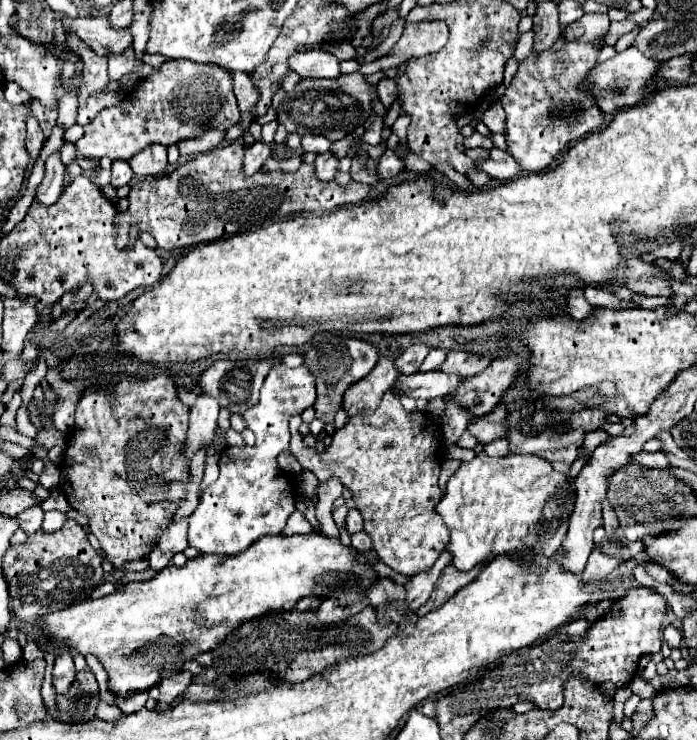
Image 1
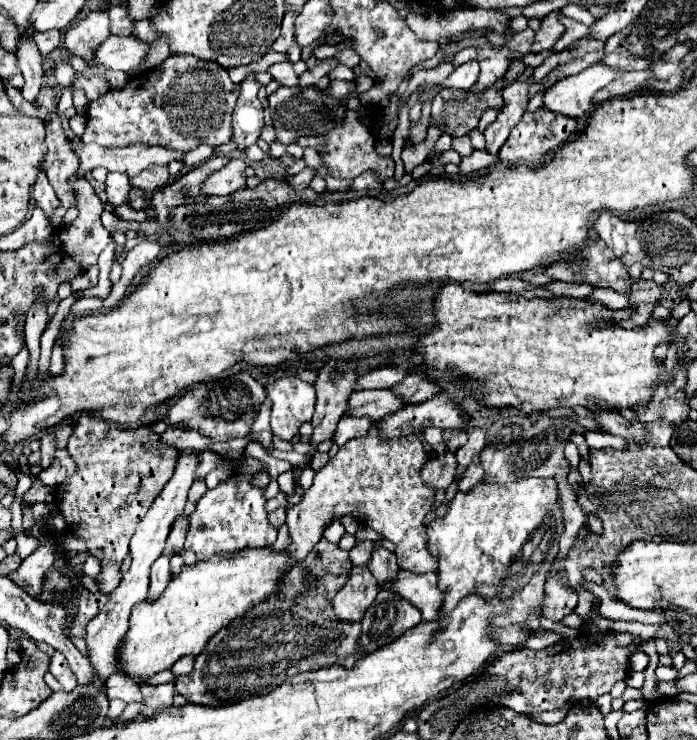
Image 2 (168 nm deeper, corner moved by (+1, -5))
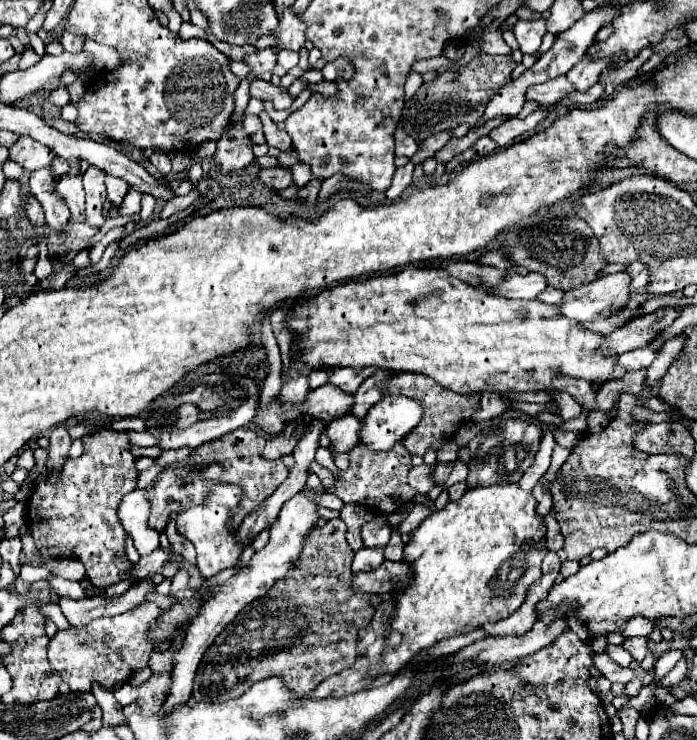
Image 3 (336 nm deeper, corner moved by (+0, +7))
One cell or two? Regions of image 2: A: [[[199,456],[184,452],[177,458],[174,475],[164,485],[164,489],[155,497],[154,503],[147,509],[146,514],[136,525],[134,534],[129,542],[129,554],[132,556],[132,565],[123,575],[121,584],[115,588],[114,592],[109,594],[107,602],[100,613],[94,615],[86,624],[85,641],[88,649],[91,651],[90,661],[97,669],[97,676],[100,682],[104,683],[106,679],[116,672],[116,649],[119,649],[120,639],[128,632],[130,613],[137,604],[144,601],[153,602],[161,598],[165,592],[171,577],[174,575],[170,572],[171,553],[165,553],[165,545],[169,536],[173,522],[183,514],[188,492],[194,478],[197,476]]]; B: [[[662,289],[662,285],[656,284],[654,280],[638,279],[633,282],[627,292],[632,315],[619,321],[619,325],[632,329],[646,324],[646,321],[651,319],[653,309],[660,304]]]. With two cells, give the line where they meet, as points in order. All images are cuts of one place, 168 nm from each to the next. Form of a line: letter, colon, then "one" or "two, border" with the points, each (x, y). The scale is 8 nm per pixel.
A: two, border (163, 551), (150, 567), (145, 600)
B: one

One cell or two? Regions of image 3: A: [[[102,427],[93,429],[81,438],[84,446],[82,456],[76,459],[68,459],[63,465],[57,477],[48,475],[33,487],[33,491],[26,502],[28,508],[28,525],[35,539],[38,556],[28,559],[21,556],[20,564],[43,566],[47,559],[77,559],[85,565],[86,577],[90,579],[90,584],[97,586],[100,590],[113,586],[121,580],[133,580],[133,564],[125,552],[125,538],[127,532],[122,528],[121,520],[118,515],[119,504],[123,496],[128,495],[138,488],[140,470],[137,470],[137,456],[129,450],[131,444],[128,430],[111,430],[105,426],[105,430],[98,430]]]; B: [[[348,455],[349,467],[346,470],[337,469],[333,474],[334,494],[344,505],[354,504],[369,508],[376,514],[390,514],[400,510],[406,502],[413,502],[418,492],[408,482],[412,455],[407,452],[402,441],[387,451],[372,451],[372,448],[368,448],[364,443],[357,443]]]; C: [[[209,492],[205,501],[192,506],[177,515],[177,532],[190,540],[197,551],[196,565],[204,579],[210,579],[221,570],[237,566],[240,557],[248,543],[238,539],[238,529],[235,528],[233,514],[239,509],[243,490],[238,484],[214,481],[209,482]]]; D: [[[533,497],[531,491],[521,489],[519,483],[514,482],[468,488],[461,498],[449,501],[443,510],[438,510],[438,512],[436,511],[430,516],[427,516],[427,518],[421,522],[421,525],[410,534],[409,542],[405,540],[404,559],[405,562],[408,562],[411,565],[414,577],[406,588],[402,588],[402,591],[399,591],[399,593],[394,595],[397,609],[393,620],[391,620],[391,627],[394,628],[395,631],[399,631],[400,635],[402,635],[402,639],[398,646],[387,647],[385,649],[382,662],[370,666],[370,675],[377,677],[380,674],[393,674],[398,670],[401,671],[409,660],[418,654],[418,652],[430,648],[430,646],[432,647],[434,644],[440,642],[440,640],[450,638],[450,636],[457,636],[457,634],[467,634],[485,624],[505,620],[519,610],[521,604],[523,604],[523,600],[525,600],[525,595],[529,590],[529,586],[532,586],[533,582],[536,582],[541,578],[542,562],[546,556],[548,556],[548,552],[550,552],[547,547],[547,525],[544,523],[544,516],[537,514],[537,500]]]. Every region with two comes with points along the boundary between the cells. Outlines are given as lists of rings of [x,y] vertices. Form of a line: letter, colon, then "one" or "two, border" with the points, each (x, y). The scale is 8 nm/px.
A: one
B: one
C: one
D: one

